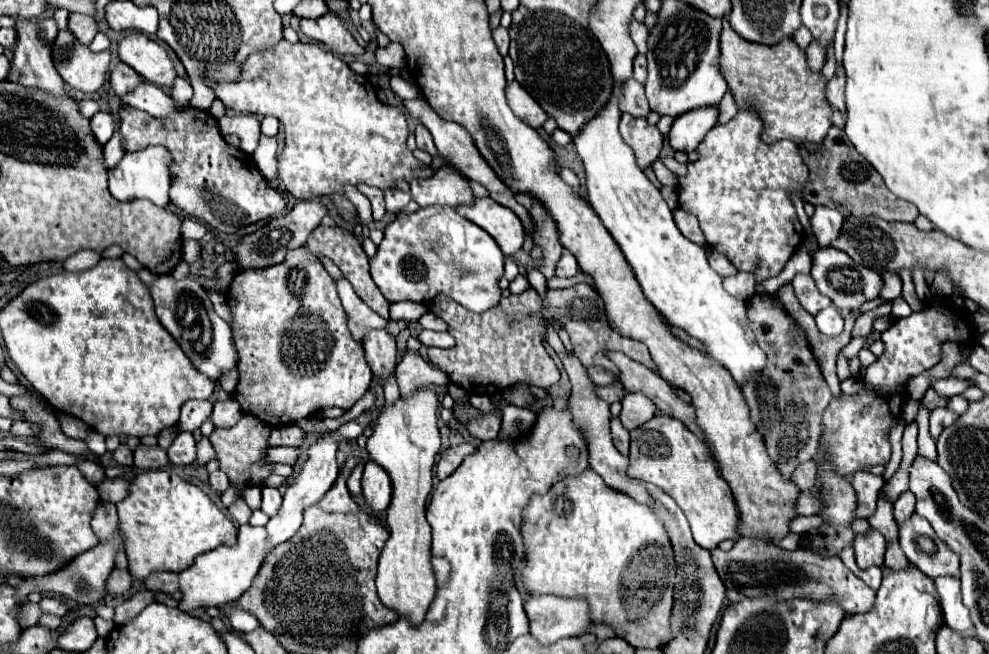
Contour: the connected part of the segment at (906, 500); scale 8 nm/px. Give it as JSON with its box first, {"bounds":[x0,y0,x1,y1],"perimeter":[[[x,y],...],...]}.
{"bounds":[893,490,915,522],"perimeter":[[[909,490],[903,492],[897,498],[897,502],[893,504],[893,508],[895,508],[895,520],[905,522],[915,512],[915,496],[913,496],[913,492],[909,492]]]}

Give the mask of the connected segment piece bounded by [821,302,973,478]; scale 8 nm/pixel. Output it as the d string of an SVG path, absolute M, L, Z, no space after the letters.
M927 302L921 312L895 320L883 334L885 354L877 358L865 372L865 390L855 396L845 396L831 402L823 414L823 448L821 456L833 464L837 474L851 476L857 470L875 464L887 464L891 444L887 440L889 428L895 424L901 408L901 396L909 378L929 370L941 360L941 342L953 340L967 344L973 340L973 330L965 320L943 316L933 302Z

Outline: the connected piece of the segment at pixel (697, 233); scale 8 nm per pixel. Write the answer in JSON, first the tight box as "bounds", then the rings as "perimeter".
{"bounds":[673,208,707,246],"perimeter":[[[675,208],[673,218],[675,218],[675,224],[677,224],[677,228],[681,230],[681,234],[685,238],[689,238],[691,242],[697,242],[699,246],[707,246],[705,236],[703,236],[703,232],[701,232],[701,228],[697,224],[697,218],[693,218],[693,214],[687,214],[681,208]]]}

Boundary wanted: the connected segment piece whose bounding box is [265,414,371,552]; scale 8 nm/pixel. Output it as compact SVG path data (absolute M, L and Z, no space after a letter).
M361 414L357 420L351 420L351 422L343 424L339 430L321 436L319 440L315 440L315 442L305 450L305 452L307 452L307 458L305 458L305 462L301 464L301 468L299 468L299 472L295 474L295 478L291 480L291 484L287 486L287 492L285 492L285 496L283 496L283 506L281 506L279 514L277 514L275 518L271 518L271 520L267 522L267 526L265 526L265 528L267 528L267 534L269 534L269 550L267 550L267 552L271 552L275 546L287 542L287 540L299 530L299 526L301 526L301 522L303 522L303 510L305 510L307 506L313 506L315 502L319 502L319 500L327 494L327 490L333 486L333 482L337 480L339 464L337 464L335 452L337 452L337 448L339 448L339 442L361 436L363 430L365 430L365 426L367 426L369 422L371 422L371 416L369 416L369 414Z

